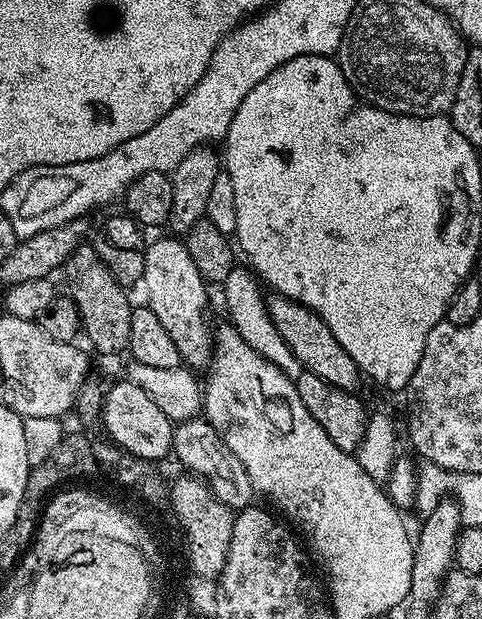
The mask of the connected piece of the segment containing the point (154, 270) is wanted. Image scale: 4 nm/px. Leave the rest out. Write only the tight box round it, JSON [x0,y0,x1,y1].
[140,235,214,371]

